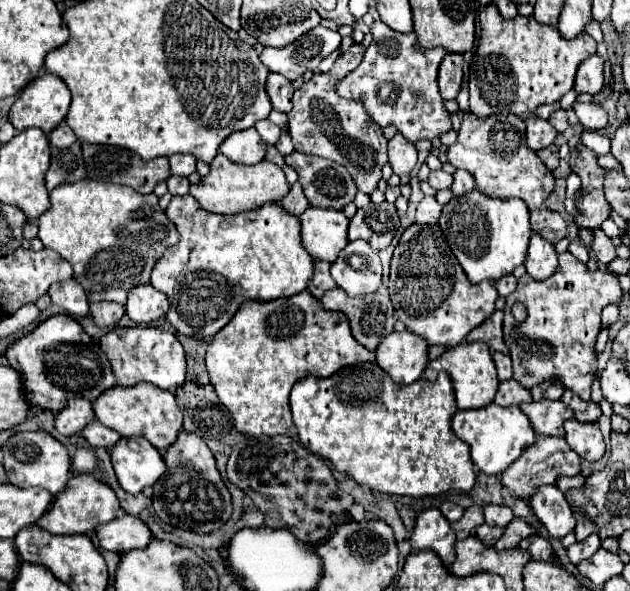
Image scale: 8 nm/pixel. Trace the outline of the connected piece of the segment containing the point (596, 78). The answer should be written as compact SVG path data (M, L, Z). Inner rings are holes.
M594 53L580 63L574 89L578 93L596 93L602 87L604 87L604 59L598 53Z

